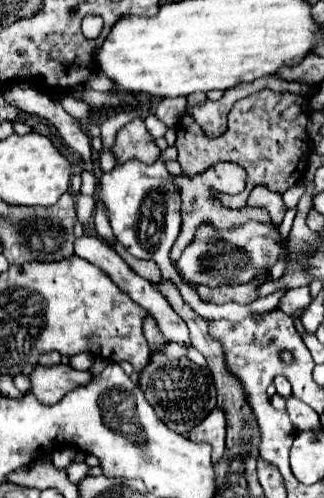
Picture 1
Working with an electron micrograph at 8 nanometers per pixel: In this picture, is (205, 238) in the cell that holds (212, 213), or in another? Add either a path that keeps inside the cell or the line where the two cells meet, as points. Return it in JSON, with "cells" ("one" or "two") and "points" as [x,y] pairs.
{"cells":"two","points":[[175,264],[182,256],[184,249],[190,243],[193,243],[198,227],[202,223],[209,223],[219,230],[228,230],[251,222]]}

